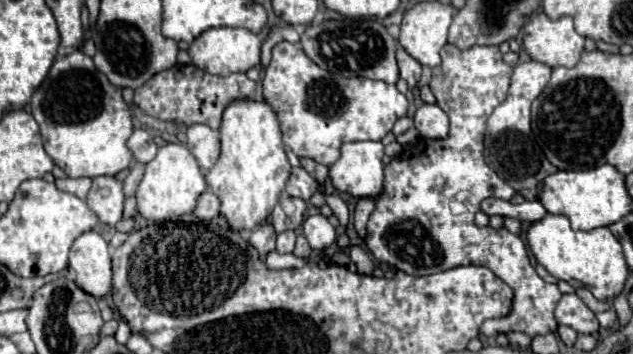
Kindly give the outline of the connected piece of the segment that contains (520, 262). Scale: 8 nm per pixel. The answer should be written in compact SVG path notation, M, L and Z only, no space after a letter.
M445 44L441 58L443 64L433 68L429 86L441 110L449 114L449 136L441 140L421 138L419 144L405 148L403 154L387 164L385 190L373 198L375 210L367 222L365 244L379 262L415 276L427 276L469 264L485 266L495 272L513 288L515 298L509 316L483 322L481 334L485 336L523 332L533 338L555 332L555 306L563 294L557 286L539 278L531 266L525 242L505 228L479 228L473 222L481 200L496 197L509 201L515 194L515 190L511 190L511 186L485 164L483 156L485 122L495 106L507 96L513 66L503 62L497 46L473 46L461 50L453 44Z

